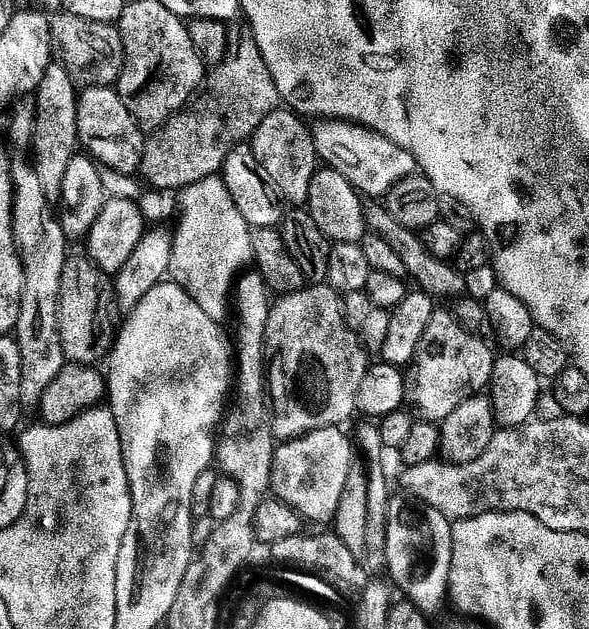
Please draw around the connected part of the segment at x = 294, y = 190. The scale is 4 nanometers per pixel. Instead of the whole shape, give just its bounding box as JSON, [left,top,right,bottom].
[250,106,318,202]

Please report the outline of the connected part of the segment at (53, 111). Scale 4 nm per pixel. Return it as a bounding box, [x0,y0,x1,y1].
[32,64,82,200]

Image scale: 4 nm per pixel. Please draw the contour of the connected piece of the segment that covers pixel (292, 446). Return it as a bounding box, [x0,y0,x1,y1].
[274,426,354,525]

